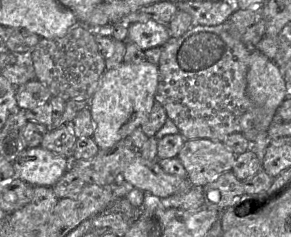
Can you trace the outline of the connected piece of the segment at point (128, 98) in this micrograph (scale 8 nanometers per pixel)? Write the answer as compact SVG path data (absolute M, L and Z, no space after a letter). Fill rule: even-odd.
M147 60L136 64L122 63L117 68L105 70L88 105L94 123L92 138L100 150L109 149L119 141L129 138L136 128L147 121L155 103L158 79L158 65Z

